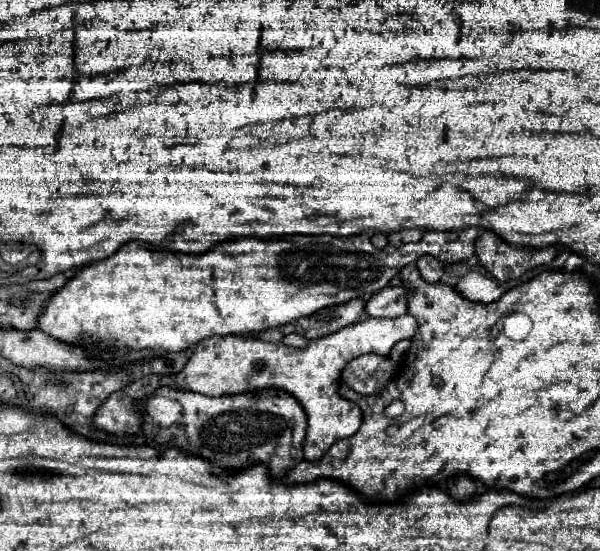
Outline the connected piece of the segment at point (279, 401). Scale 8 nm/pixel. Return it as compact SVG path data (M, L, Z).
M160 388L156 394L174 398L184 408L180 438L166 440L166 446L174 444L224 468L242 468L252 462L264 462L270 468L270 474L278 480L282 480L286 472L304 460L302 444L306 436L306 414L300 402L296 402L296 398L284 390L264 388L220 398L178 388Z

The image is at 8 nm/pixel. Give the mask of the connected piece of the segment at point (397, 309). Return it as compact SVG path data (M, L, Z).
M386 286L366 302L366 312L374 318L398 318L408 314L408 292L404 286Z

